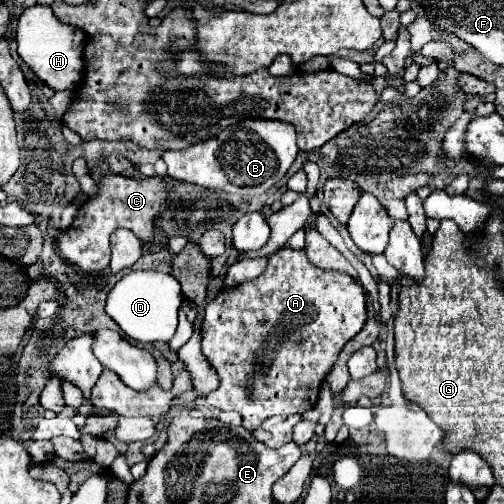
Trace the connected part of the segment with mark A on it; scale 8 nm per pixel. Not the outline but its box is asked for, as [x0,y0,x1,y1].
[202,248,368,428]

